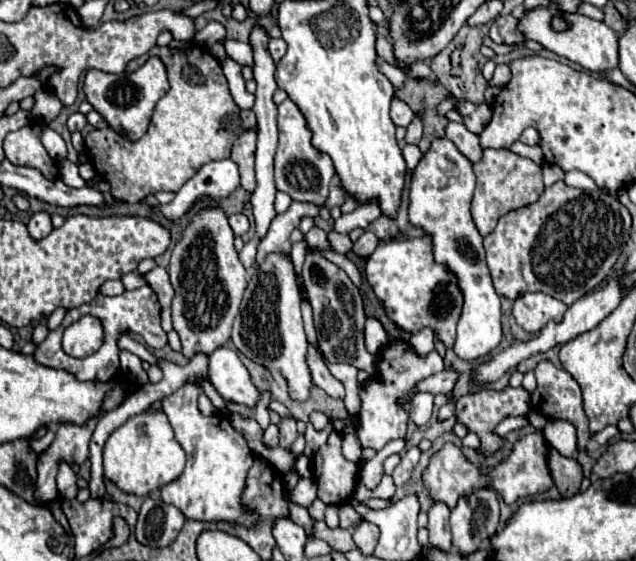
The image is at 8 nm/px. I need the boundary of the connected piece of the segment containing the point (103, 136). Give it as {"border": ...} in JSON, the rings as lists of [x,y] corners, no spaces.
{"border":[[[154,47],[144,57],[126,65],[126,73],[140,69],[150,57],[160,57],[166,65],[170,89],[156,103],[148,131],[138,141],[128,141],[112,127],[94,127],[84,143],[96,173],[110,183],[112,197],[126,203],[138,203],[158,191],[178,191],[192,173],[204,163],[230,157],[232,143],[244,129],[254,127],[256,119],[250,109],[240,109],[228,91],[222,65],[204,49],[178,53],[168,47]]]}

